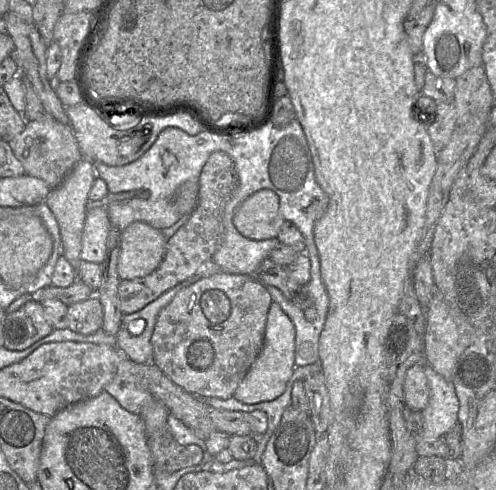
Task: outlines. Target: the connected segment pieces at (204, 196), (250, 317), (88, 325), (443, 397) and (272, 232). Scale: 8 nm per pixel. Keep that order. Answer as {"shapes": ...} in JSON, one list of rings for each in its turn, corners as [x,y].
{"shapes":[[[[222,151],[213,152],[199,176],[197,205],[188,221],[167,240],[160,265],[145,277],[119,281],[118,301],[123,314],[141,310],[164,292],[193,277],[212,258],[222,242],[225,206],[237,185],[238,177],[232,158]]],[[[218,272],[181,289],[159,313],[151,336],[153,364],[185,392],[199,398],[228,399],[257,358],[272,303],[266,286],[255,277]]],[[[96,295],[68,306],[68,328],[82,335],[92,334],[102,327],[103,308]]],[[[422,363],[430,387],[428,405],[421,411],[423,428],[417,441],[441,439],[457,423],[459,402],[451,381],[438,374],[429,364]]],[[[269,189],[260,190],[248,197],[233,216],[237,231],[257,241],[276,238],[283,223],[278,196]]]]}

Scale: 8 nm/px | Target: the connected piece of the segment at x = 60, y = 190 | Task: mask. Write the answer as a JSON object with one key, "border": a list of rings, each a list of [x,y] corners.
{"border":[[[82,159],[74,166],[62,184],[52,189],[46,199],[46,203],[52,210],[60,228],[63,256],[70,262],[75,271],[81,260],[82,234],[87,213],[88,194],[96,176],[94,163]]]}

